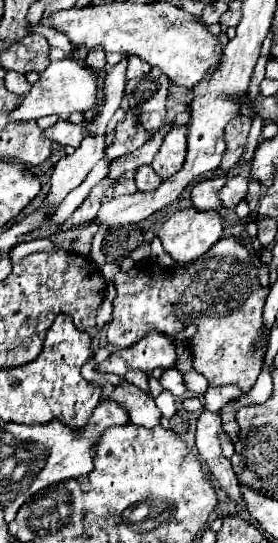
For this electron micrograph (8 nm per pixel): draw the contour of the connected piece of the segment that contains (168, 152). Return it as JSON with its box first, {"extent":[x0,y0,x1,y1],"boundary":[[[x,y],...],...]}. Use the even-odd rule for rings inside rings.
{"extent":[150,127,186,179],"boundary":[[[172,127],[172,131],[164,137],[160,151],[156,153],[150,167],[160,175],[160,179],[168,179],[180,171],[186,155],[186,127]]]}

